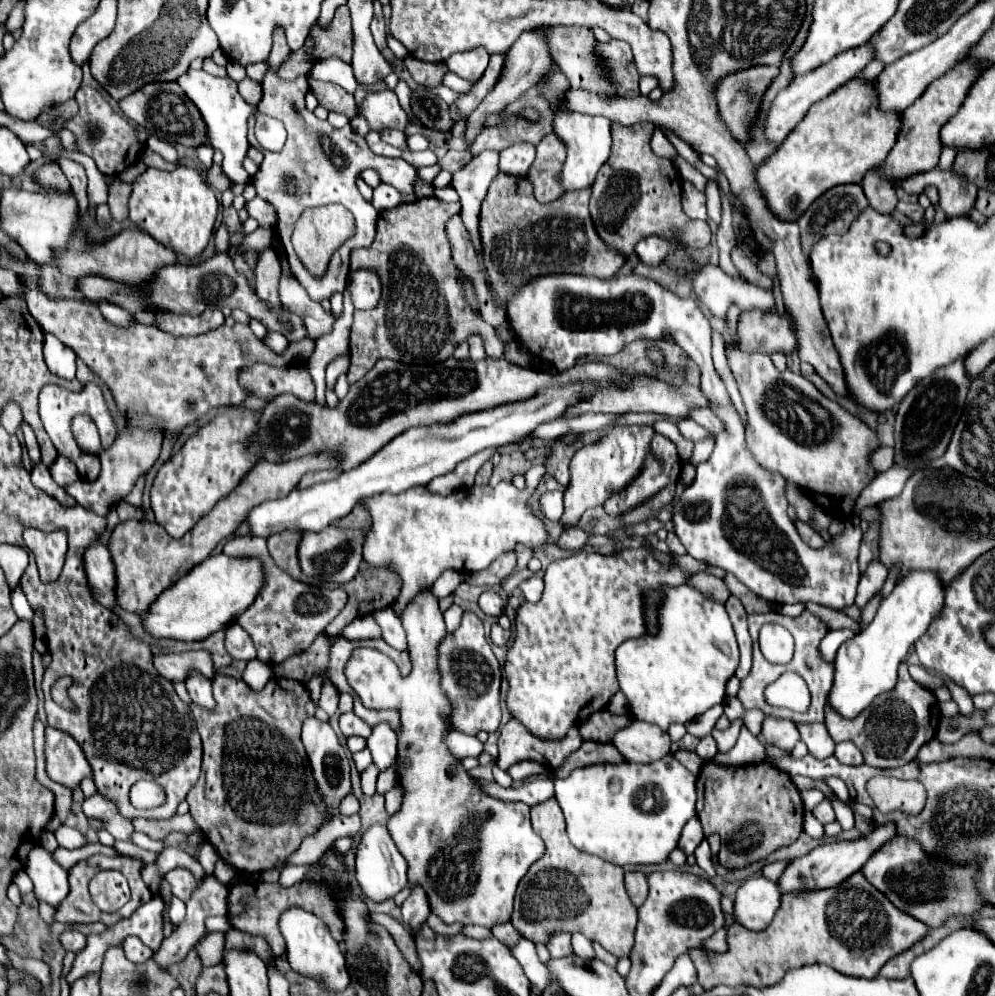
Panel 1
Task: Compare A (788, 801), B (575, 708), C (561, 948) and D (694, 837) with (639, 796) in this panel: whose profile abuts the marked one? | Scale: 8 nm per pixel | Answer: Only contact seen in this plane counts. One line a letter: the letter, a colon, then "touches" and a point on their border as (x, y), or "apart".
A: touches (696, 796)
B: apart
C: apart
D: touches (682, 830)

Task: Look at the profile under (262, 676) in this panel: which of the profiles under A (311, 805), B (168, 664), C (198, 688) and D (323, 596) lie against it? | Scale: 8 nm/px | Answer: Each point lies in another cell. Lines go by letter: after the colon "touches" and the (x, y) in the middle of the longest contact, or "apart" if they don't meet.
A: touches (252, 688)
B: apart
C: apart
D: touches (263, 661)

